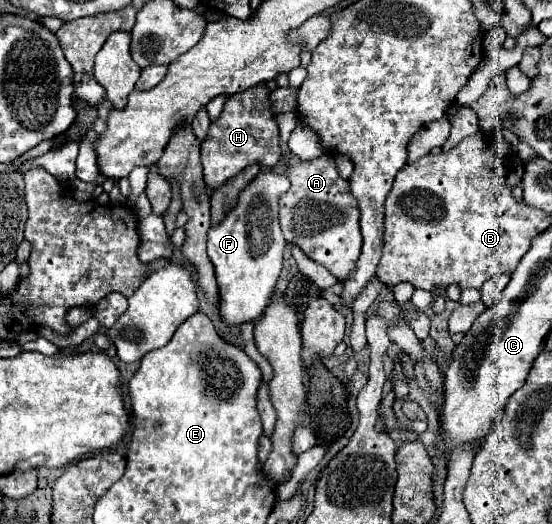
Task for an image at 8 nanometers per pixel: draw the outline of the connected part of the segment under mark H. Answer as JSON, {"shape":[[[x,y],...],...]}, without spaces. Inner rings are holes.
{"shape":[[[255,85],[247,91],[235,93],[227,99],[217,121],[211,123],[209,133],[201,145],[203,179],[211,191],[239,173],[247,163],[259,163],[273,167],[279,161],[279,129],[275,115],[269,111],[269,89]]]}

